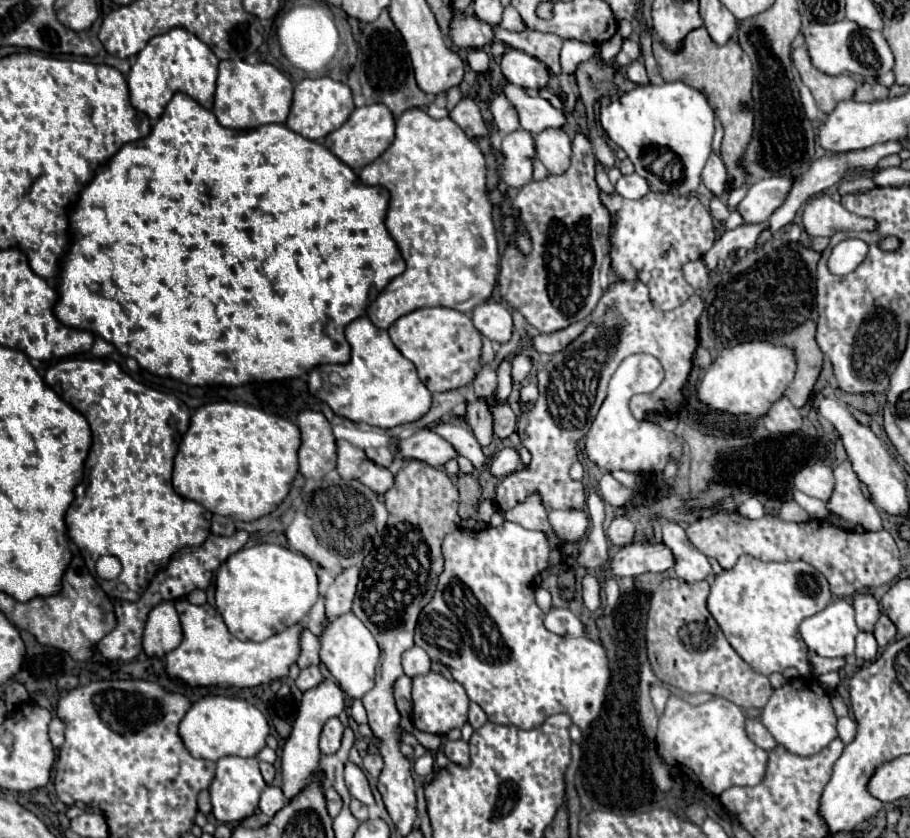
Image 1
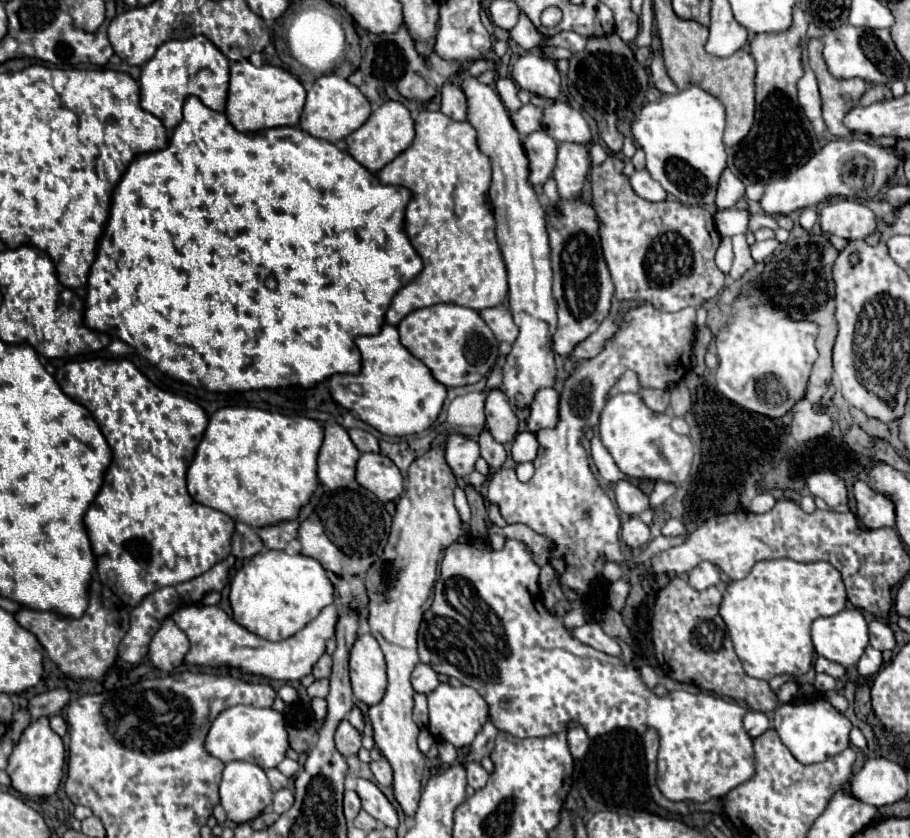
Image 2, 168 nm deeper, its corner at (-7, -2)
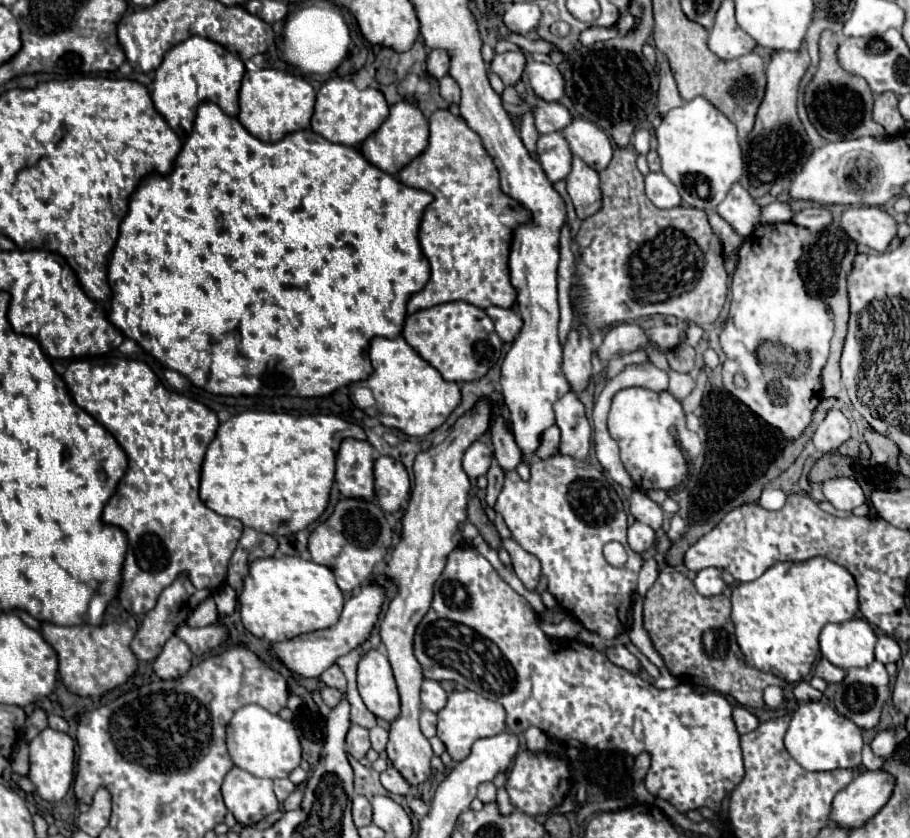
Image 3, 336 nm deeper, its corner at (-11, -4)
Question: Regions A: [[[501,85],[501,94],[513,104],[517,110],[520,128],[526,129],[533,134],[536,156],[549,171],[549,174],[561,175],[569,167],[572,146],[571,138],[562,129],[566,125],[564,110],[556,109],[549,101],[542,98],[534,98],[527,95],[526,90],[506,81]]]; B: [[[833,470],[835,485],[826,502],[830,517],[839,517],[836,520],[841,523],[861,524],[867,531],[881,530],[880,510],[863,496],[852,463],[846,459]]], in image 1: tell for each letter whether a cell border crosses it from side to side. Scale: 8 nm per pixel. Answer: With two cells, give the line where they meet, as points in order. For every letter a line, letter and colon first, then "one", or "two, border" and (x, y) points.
A: two, border (561, 128), (550, 127), (533, 134)
B: one

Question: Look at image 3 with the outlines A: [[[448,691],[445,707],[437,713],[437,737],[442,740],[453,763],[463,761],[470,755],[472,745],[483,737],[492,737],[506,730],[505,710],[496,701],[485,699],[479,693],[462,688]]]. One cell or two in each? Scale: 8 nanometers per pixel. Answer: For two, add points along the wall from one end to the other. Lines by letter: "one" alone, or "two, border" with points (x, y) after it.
A: one

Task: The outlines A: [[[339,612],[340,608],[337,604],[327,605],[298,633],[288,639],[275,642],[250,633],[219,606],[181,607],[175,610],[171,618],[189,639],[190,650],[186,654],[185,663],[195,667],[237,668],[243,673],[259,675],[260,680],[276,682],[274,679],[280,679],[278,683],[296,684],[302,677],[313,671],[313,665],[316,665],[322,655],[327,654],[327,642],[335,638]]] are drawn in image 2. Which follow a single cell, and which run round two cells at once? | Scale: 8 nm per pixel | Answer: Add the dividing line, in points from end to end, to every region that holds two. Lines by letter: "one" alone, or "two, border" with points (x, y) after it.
A: one

